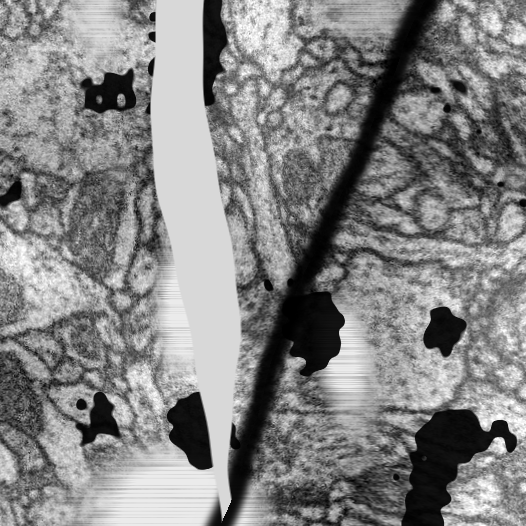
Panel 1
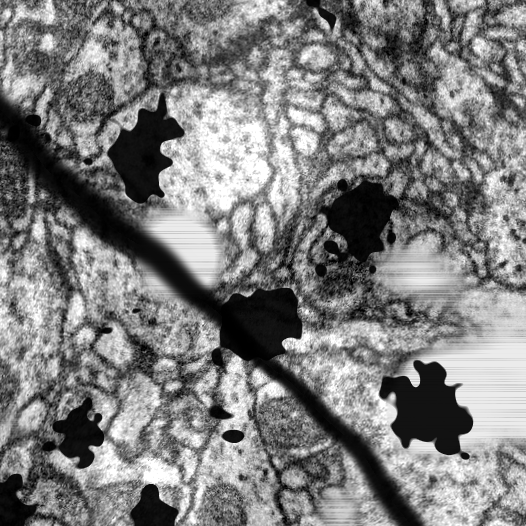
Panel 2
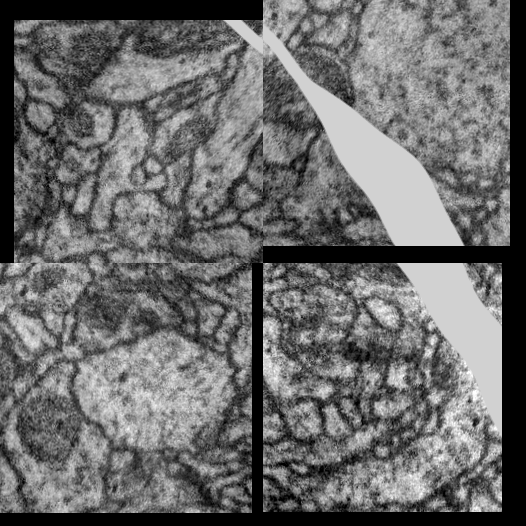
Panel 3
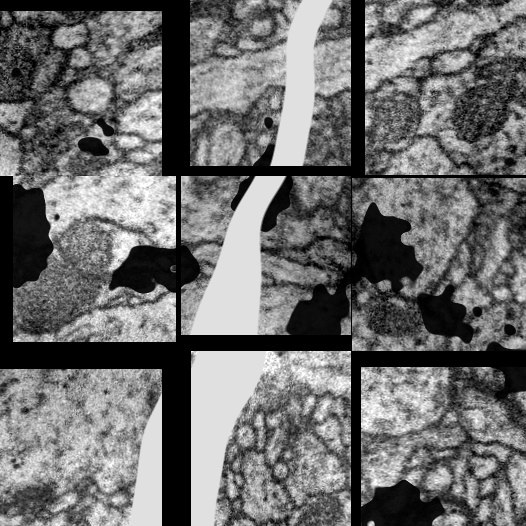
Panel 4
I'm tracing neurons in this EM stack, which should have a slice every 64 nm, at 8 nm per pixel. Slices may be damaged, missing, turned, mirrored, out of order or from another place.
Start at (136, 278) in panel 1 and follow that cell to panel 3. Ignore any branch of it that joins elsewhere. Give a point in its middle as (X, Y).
(260, 217)

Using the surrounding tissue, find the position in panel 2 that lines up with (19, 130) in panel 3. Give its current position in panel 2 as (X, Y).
(18, 390)

